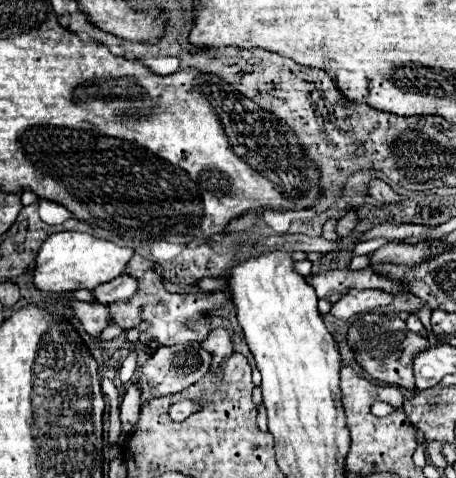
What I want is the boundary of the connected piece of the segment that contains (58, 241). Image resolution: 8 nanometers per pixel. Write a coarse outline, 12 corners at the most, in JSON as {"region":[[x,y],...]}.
{"region":[[56,232],[34,284],[74,292],[124,274],[132,248]]}

